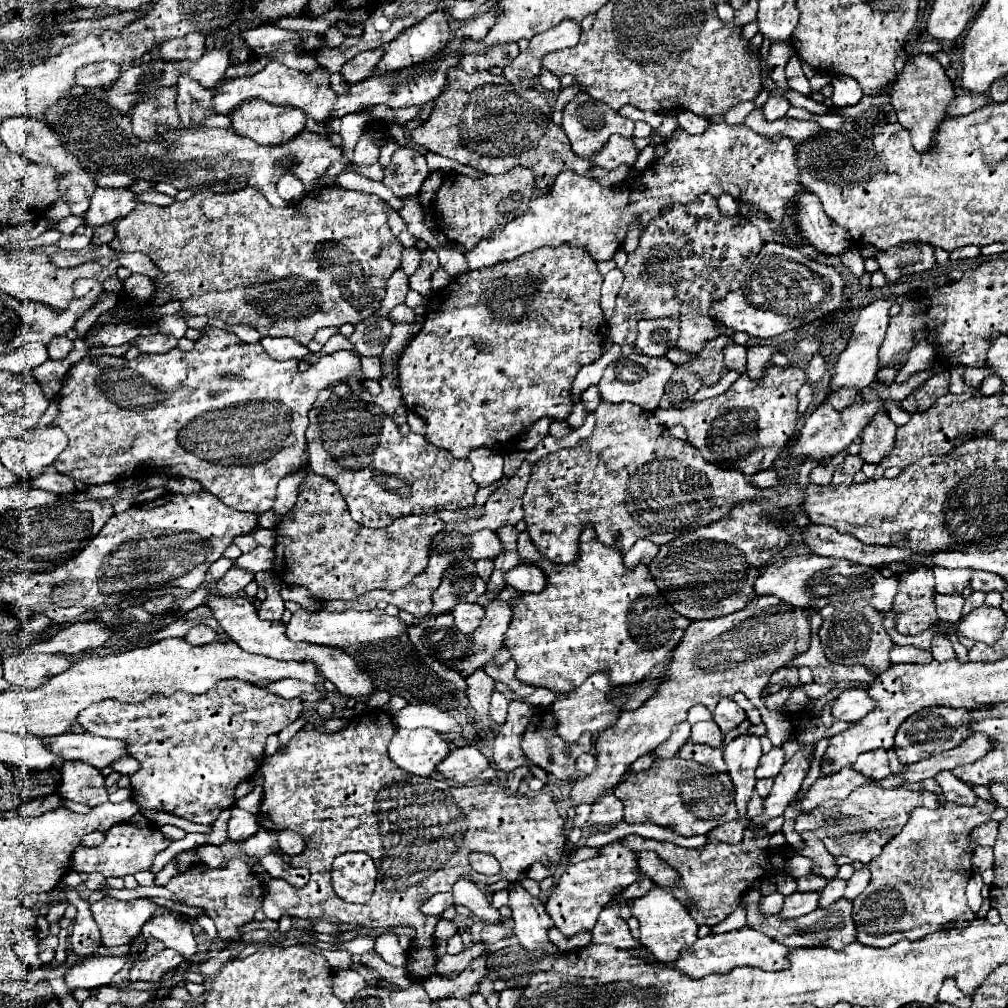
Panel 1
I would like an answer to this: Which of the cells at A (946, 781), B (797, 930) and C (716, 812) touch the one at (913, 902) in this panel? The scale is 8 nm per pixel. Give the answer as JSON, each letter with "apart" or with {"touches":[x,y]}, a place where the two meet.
{"A":{"touches":[963,804]},"B":{"touches":[853,920]},"C":"apart"}

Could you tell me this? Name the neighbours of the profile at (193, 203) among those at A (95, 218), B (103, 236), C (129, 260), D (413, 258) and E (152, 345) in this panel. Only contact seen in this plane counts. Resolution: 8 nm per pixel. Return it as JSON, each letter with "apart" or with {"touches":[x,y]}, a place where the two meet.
{"A":{"touches":[126,215]},"B":{"touches":[115,233]},"C":{"touches":[149,259]},"D":{"touches":[400,256]},"E":{"touches":[168,334]}}

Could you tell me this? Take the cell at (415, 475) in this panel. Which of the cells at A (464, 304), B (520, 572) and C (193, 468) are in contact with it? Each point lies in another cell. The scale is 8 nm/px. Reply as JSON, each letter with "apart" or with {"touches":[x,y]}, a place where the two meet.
{"A":{"touches":[444,449]},"B":"apart","C":{"touches":[306,439]}}

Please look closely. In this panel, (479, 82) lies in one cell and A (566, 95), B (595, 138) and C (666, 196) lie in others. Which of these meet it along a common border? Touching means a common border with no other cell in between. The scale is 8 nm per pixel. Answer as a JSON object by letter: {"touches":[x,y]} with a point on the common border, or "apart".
{"A":{"touches":[553,121]},"B":{"touches":[570,145]},"C":{"touches":[558,175]}}

